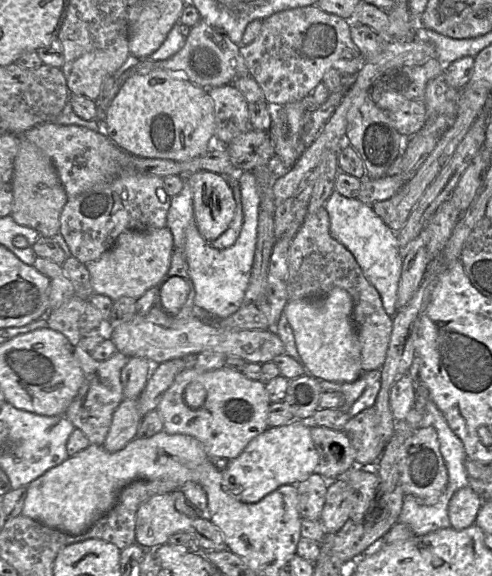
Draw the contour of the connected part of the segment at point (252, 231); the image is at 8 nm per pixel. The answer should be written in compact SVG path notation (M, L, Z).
M243 171L238 176L238 183L243 206L243 224L235 243L228 248L216 249L200 235L194 220L191 188L185 179L181 191L171 197L166 216L166 226L172 234L173 246L183 252L188 264L188 273L195 288L195 308L207 311L215 319L229 317L240 308L255 256L260 205L256 178L251 171Z

